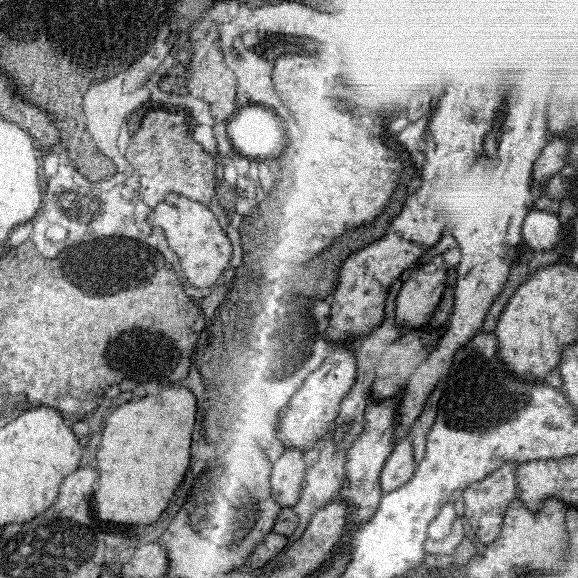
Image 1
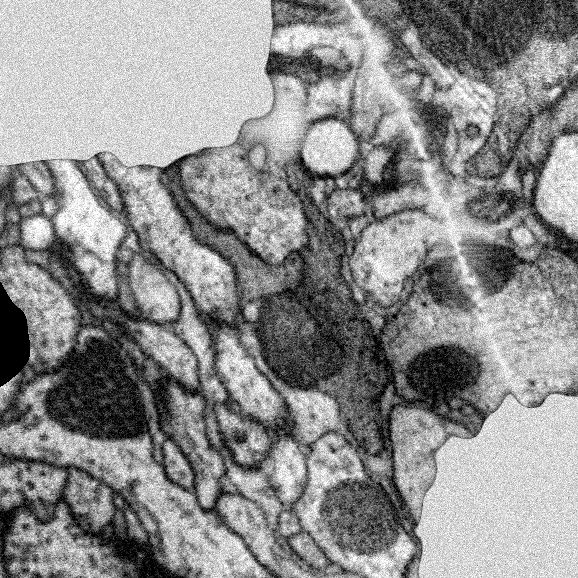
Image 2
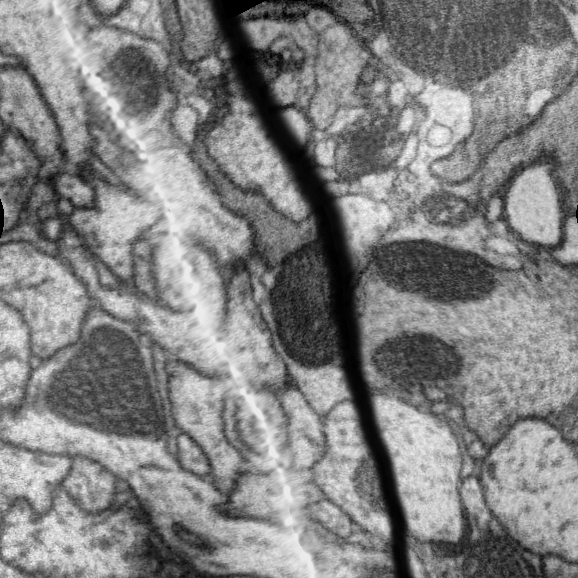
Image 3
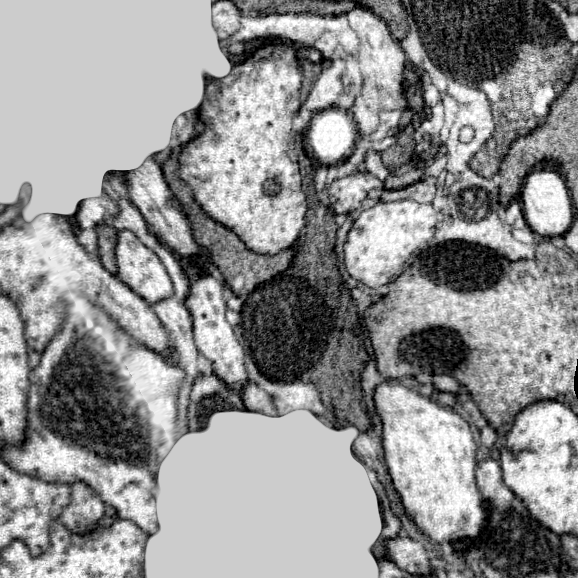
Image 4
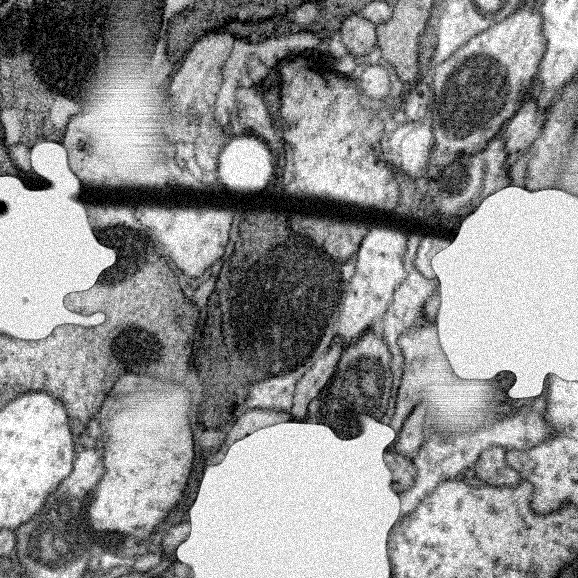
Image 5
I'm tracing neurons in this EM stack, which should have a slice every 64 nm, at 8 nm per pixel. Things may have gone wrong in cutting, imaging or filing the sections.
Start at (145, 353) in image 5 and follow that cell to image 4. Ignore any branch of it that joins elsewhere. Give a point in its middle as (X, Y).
(512, 332)

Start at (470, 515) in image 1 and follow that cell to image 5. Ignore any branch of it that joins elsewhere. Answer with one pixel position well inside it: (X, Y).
(490, 468)

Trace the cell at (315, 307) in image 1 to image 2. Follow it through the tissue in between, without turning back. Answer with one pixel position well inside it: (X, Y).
(252, 312)

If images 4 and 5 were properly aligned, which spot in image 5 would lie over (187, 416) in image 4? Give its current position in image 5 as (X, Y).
(384, 391)

